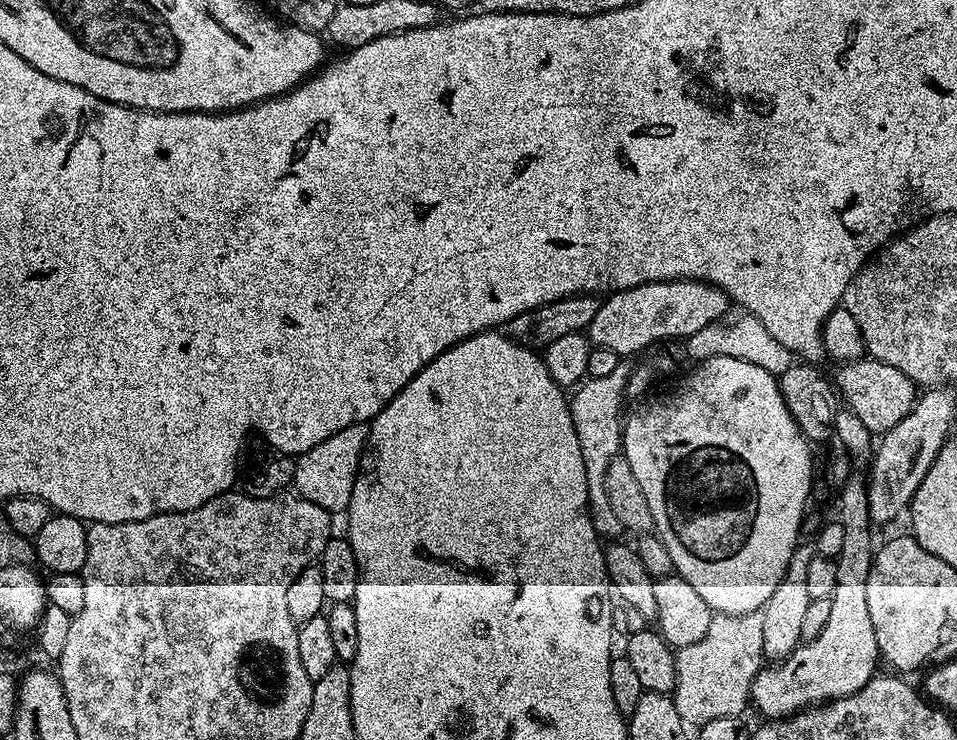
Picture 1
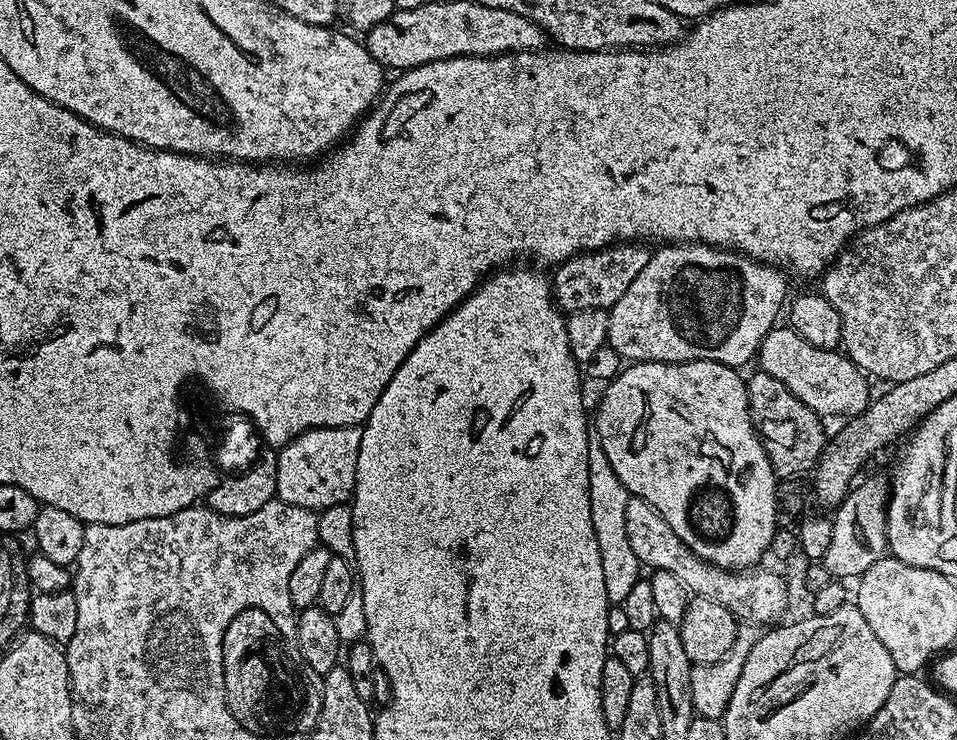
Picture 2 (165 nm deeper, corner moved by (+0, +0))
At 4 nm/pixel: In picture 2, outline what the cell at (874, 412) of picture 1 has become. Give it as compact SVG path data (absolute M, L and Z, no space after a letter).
M777 326L766 334L760 344L758 353L759 371L770 374L770 378L778 378L794 398L802 398L810 410L814 410L821 418L828 416L844 416L851 418L862 414L869 406L869 377L843 351L818 350L818 346L810 346L802 334L798 334L787 326Z

